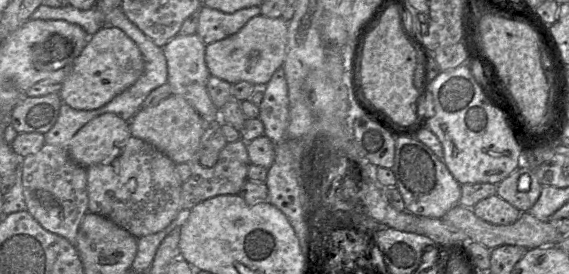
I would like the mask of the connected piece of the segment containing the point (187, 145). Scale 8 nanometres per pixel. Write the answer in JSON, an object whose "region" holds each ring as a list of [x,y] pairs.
{"region":[[[172,94],[158,105],[140,109],[129,121],[131,136],[141,139],[166,155],[175,164],[189,162],[200,145],[202,117],[181,96]]]}

